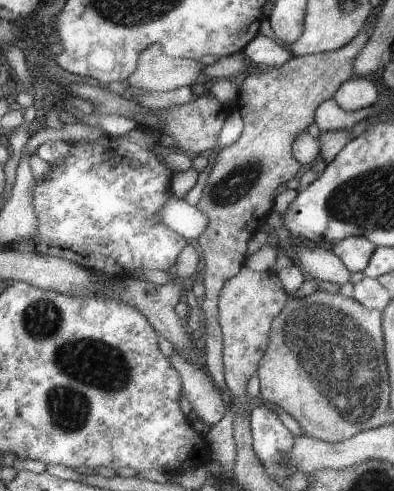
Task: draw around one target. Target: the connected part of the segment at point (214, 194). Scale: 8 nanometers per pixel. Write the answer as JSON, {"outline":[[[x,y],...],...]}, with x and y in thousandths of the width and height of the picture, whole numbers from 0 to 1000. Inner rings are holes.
{"outline":[[[937,49],[896,86],[876,96],[817,110],[784,110],[777,114],[741,112],[739,120],[708,136],[673,143],[668,149],[642,149],[627,155],[609,177],[604,216],[619,238],[619,269],[614,277],[586,295],[569,299],[551,316],[546,336],[530,344],[530,363],[515,385],[513,401],[500,422],[525,434],[533,456],[520,475],[497,497],[508,503],[513,523],[523,534],[518,556],[518,582],[523,601],[513,611],[518,644],[523,648],[523,752],[553,792],[586,807],[589,796],[574,778],[569,762],[569,674],[558,652],[556,615],[571,574],[596,564],[614,548],[629,523],[629,503],[652,470],[678,446],[678,438],[695,426],[703,403],[703,385],[728,373],[734,365],[761,358],[772,348],[766,332],[749,320],[744,293],[754,275],[779,269],[779,259],[802,246],[802,222],[825,204],[848,200],[863,179],[888,161],[901,159],[898,128],[916,112],[939,75],[952,67],[949,49]]]}

